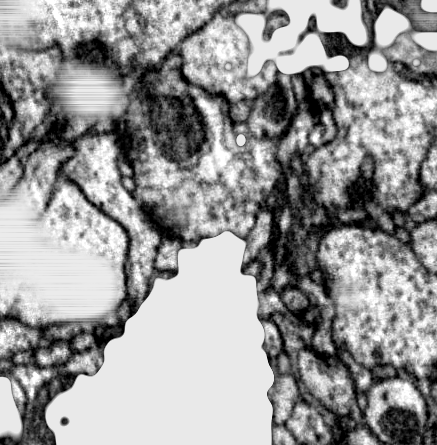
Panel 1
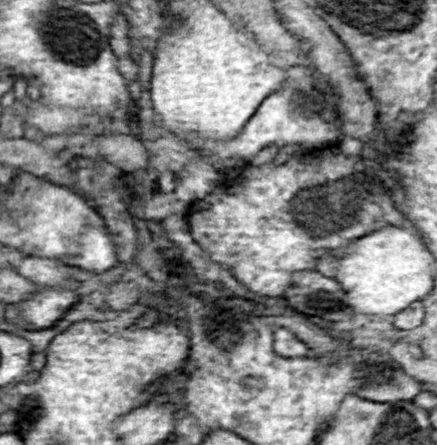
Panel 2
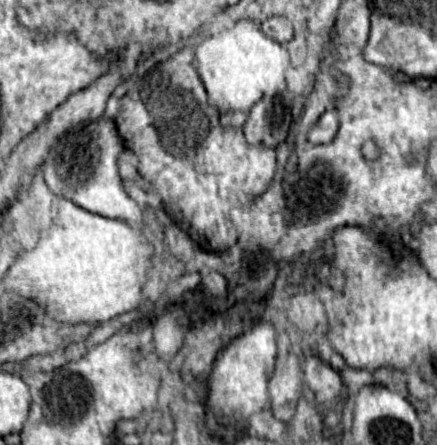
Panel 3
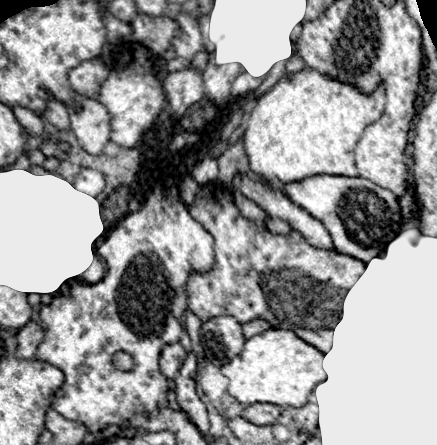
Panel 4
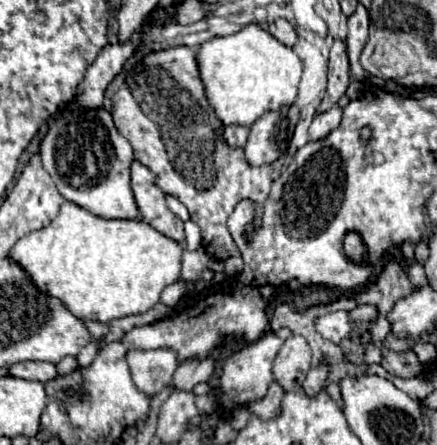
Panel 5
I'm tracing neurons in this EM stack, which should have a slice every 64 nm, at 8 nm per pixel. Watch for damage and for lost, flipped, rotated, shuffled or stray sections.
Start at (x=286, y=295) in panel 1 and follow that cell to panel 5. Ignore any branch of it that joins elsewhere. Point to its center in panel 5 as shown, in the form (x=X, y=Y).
(x=337, y=327)

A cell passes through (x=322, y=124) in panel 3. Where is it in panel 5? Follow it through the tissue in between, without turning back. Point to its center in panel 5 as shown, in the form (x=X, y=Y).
(x=321, y=125)

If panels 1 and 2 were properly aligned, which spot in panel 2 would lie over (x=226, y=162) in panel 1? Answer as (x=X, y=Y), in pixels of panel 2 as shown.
(x=278, y=246)

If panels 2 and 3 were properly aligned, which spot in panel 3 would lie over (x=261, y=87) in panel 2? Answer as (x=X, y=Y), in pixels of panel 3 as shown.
(x=72, y=212)

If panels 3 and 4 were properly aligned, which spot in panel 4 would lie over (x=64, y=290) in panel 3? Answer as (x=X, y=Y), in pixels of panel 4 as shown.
(x=327, y=93)

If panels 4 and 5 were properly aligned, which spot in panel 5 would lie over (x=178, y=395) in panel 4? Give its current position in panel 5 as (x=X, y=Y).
(x=339, y=90)

